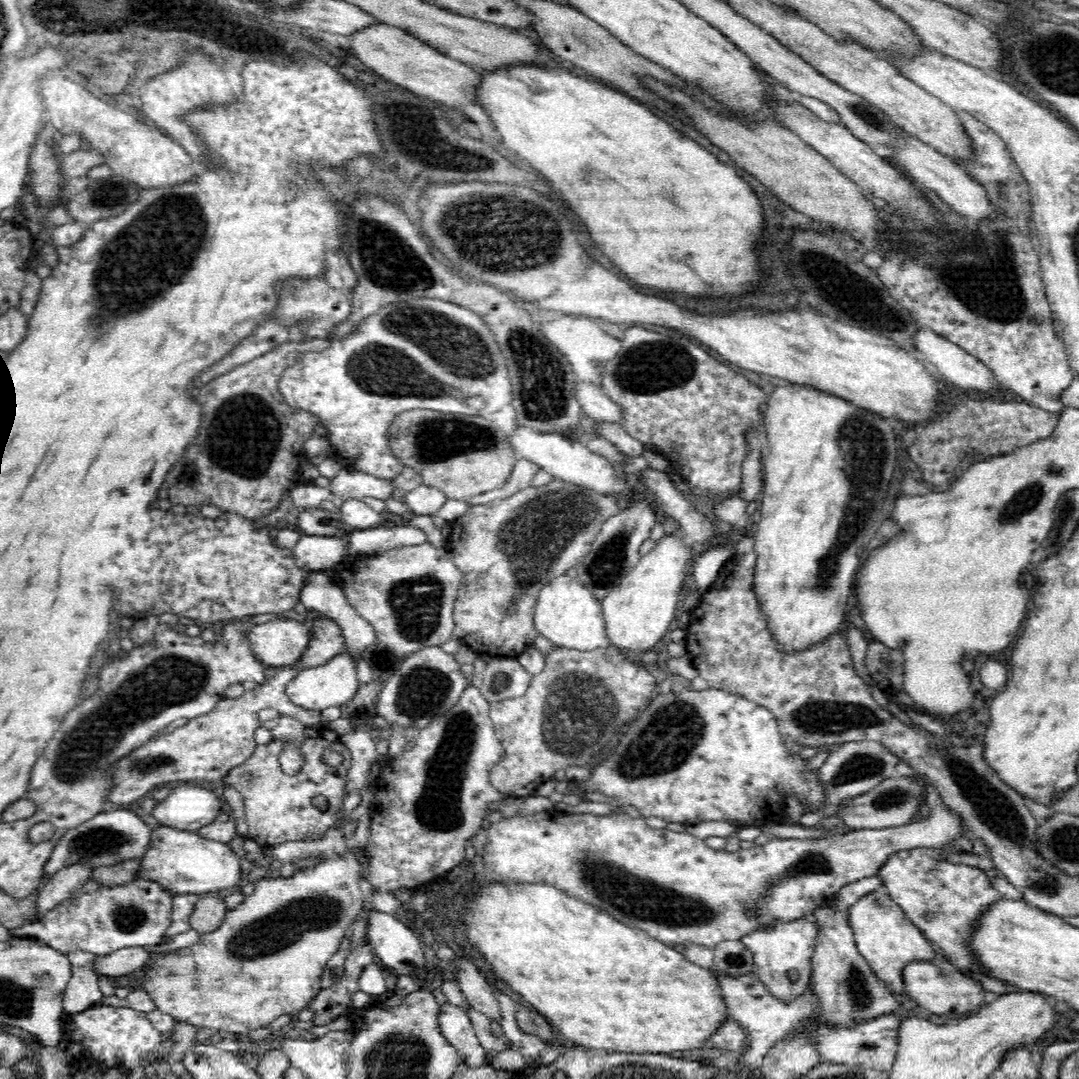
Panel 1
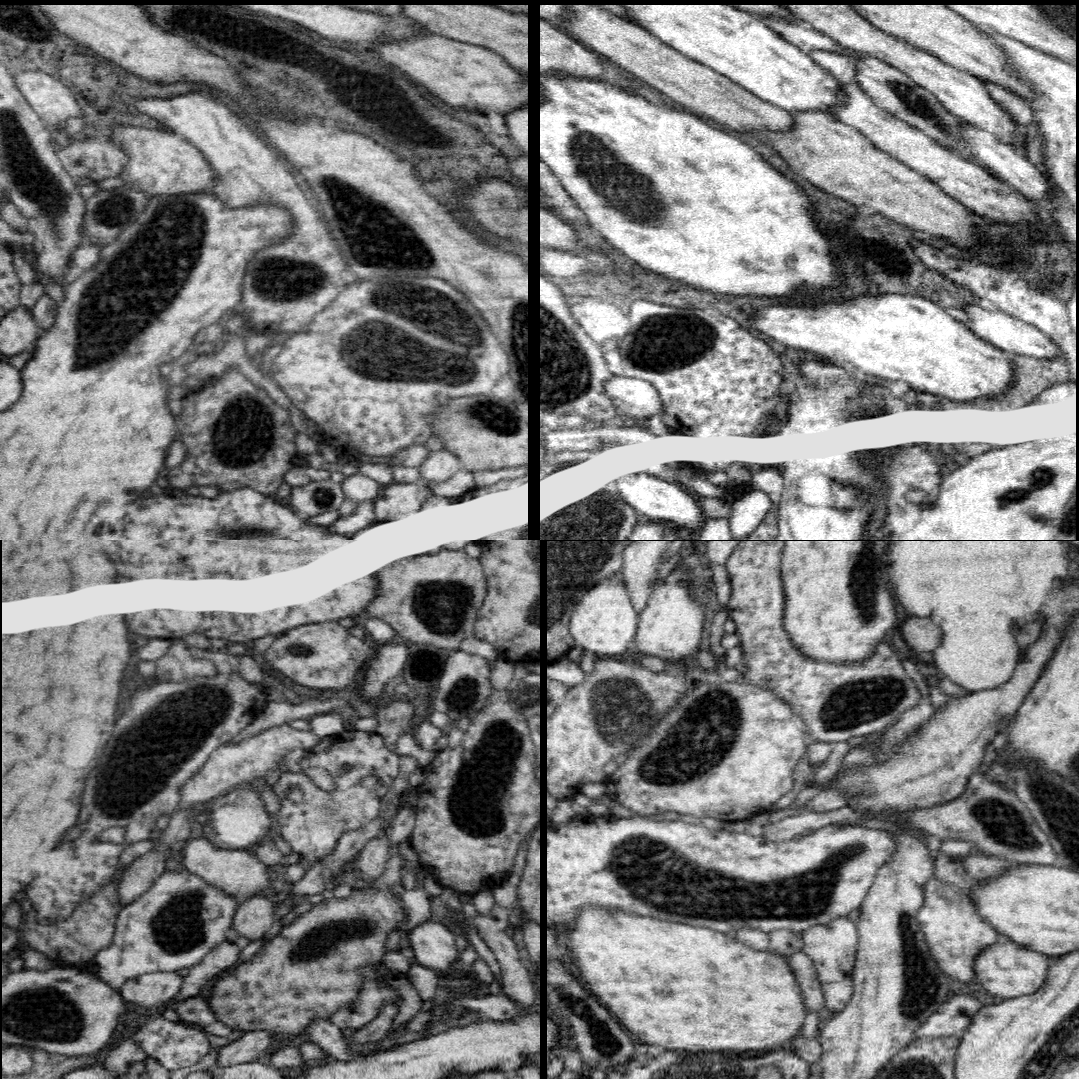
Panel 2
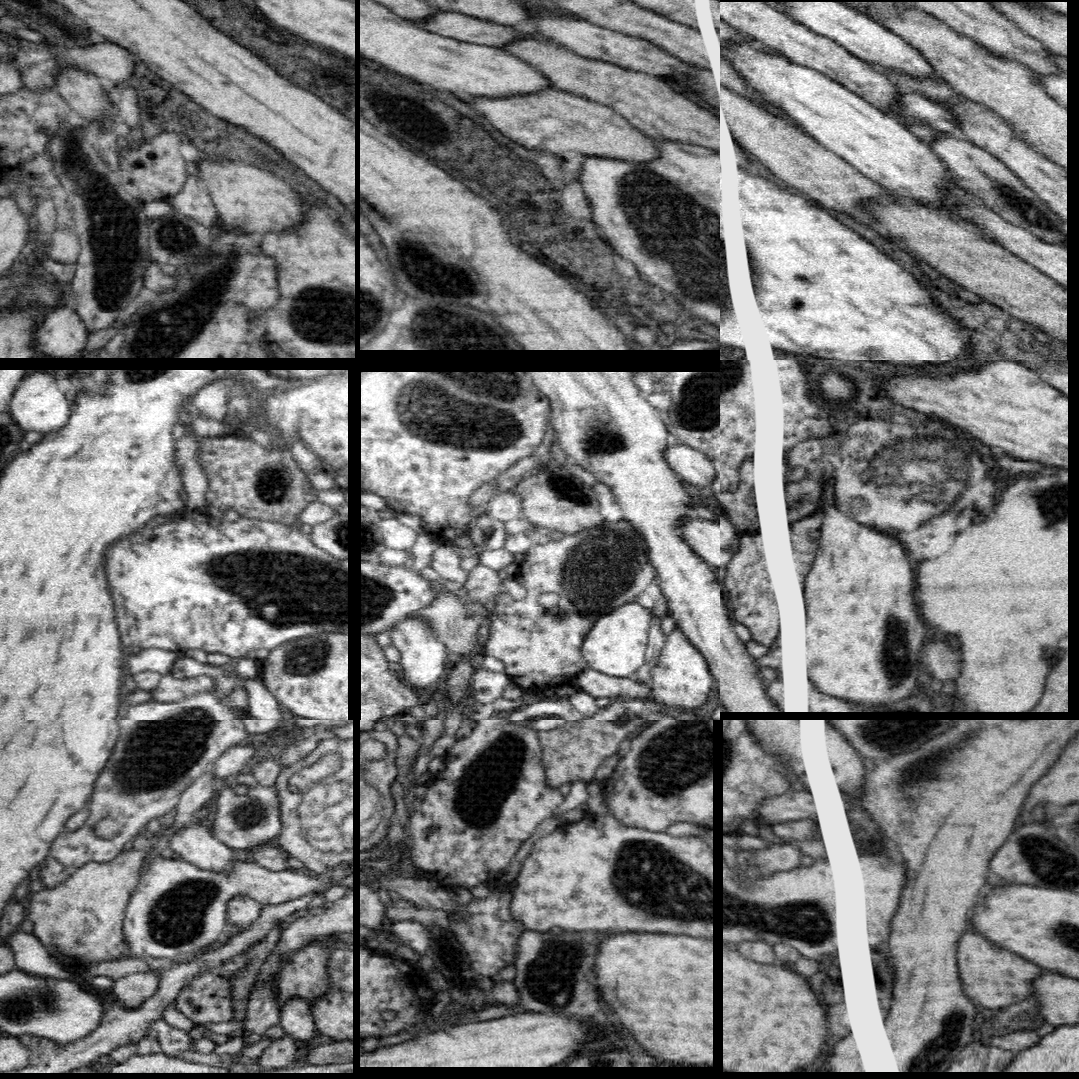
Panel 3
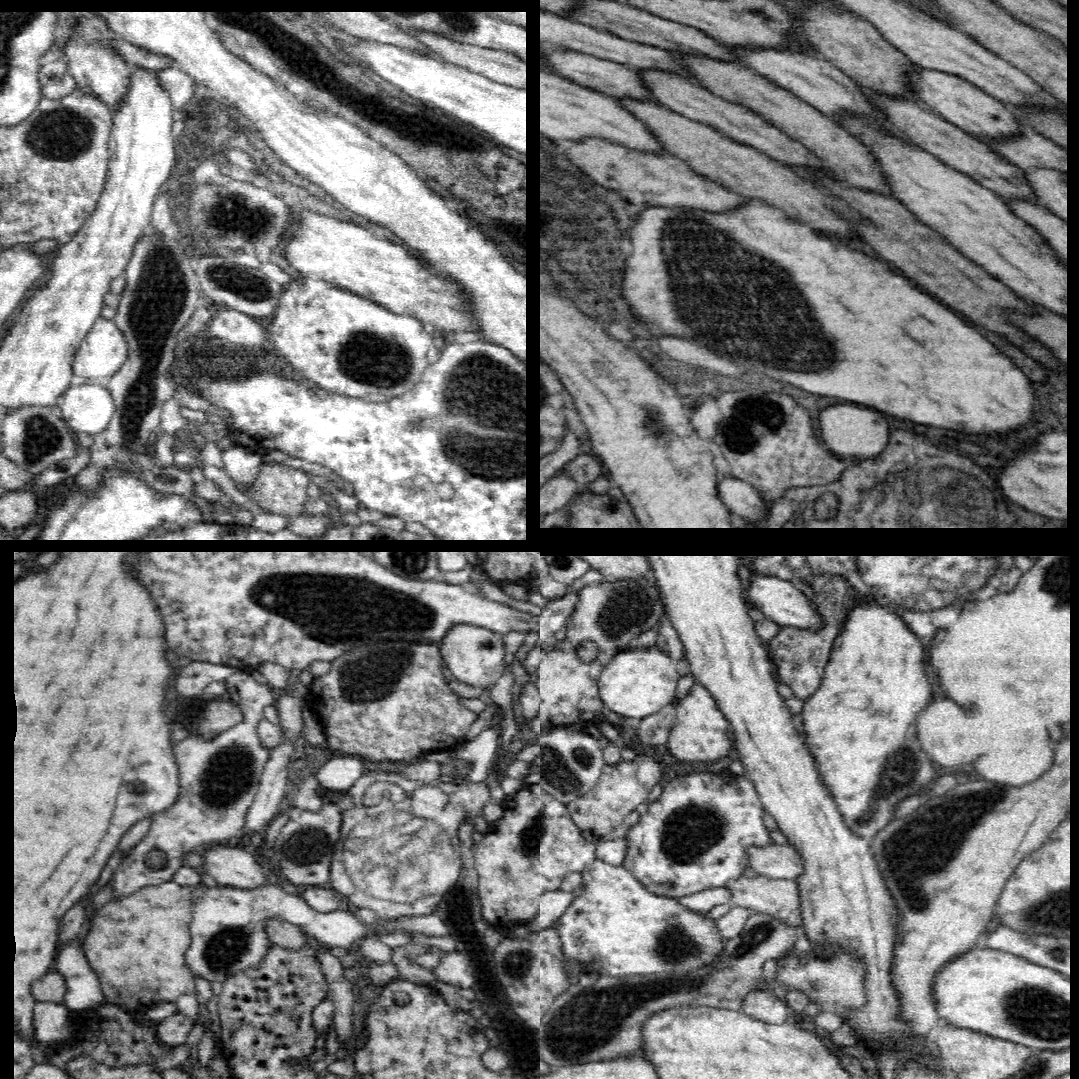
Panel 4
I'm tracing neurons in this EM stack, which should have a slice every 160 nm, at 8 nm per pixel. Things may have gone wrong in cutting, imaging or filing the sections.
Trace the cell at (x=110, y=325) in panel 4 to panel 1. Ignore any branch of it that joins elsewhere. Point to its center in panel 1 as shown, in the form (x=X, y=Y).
(x=7, y=331)

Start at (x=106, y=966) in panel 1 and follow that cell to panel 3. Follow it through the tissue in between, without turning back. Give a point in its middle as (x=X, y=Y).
(x=136, y=989)

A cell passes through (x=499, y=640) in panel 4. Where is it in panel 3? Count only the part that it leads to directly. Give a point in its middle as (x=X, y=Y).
(x=423, y=658)

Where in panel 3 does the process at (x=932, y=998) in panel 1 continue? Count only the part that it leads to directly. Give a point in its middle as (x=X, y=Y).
(x=1062, y=1000)

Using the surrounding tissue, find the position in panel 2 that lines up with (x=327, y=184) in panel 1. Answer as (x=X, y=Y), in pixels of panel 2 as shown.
(x=321, y=167)

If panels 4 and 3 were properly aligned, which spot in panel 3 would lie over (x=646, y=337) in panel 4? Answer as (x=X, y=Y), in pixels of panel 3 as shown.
(x=607, y=305)

